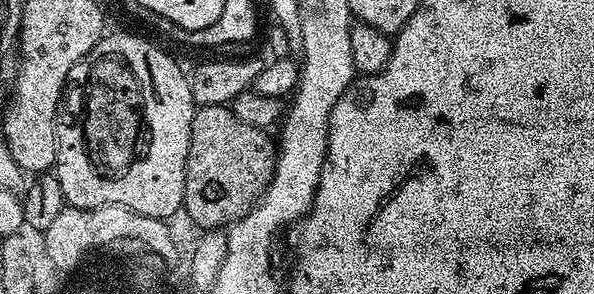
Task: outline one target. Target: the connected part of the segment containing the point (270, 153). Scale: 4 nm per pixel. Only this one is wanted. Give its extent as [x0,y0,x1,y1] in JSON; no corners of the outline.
[184,128,276,230]

